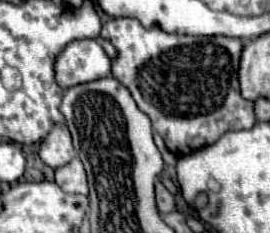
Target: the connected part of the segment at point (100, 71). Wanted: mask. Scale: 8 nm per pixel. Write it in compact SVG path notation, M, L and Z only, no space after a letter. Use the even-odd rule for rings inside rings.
M73 40L57 56L55 74L61 88L71 88L75 84L111 76L111 58L105 54L99 40Z

